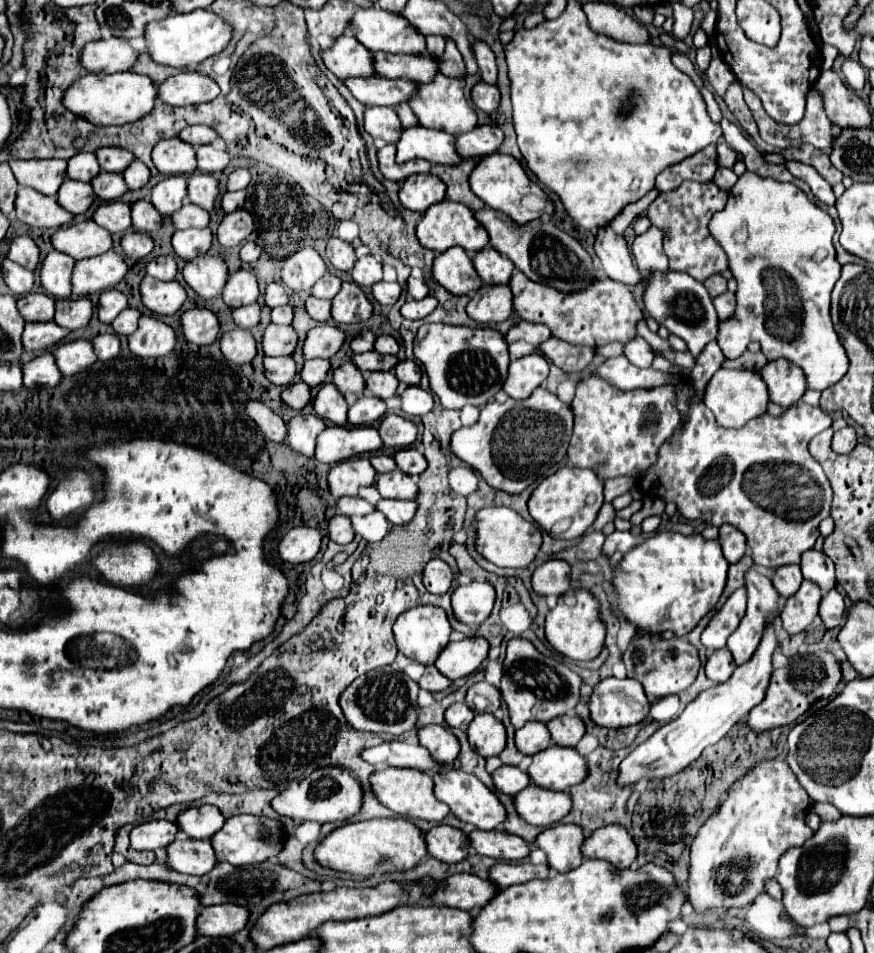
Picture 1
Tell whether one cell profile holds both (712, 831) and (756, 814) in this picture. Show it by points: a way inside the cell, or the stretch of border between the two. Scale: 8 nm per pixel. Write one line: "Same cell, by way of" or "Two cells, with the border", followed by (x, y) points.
Same cell, by way of (734, 820)

